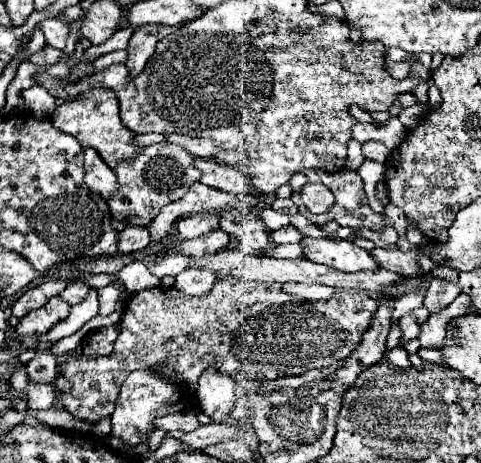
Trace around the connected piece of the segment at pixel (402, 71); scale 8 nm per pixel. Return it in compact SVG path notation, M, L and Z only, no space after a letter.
M412 60L406 62L395 62L393 67L388 68L388 72L394 78L404 79L408 76L412 63Z

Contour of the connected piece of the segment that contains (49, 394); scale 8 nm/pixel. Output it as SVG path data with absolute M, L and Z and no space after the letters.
M51 383L47 385L27 385L27 397L29 397L29 409L31 411L43 411L51 409L55 401L55 387Z

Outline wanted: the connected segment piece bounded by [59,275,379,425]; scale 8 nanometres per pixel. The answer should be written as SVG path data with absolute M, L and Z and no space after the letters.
M233 275L217 279L213 289L201 297L183 295L183 291L175 287L145 289L133 293L127 299L121 319L121 331L115 341L115 349L109 355L93 357L93 355L85 355L81 349L75 349L65 355L59 373L71 383L71 391L59 393L59 399L61 405L73 417L89 425L95 425L113 413L119 387L131 371L157 367L159 363L167 363L171 367L171 371L167 373L169 377L175 377L177 381L187 383L191 387L197 385L197 379L207 367L237 375L239 379L261 379L261 381L301 375L309 369L321 369L331 365L333 361L347 359L351 351L357 349L361 335L371 325L371 319L375 317L377 309L379 309L379 301L371 299L365 291L337 291L327 301L305 301L289 293L283 293L280 283L243 281L243 279L235 279Z

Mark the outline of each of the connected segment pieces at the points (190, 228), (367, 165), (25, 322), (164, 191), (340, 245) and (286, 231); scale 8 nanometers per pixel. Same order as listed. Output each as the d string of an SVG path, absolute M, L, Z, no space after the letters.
M199 213L193 217L185 217L177 223L177 231L183 239L195 239L209 231L219 229L219 215L217 213Z
M364 161L363 164L357 170L357 175L363 179L363 185L365 185L365 191L367 191L367 197L369 197L369 203L375 211L379 211L379 214L384 213L384 207L377 201L375 197L375 187L377 183L381 183L385 177L386 167L376 161Z
M59 295L49 299L41 309L31 311L31 315L25 315L19 325L17 333L19 335L35 335L35 333L45 333L49 331L57 321L65 319L69 315L71 305L65 303Z
M167 141L145 147L145 151L135 159L119 161L119 165L115 167L115 175L117 175L119 189L107 201L111 215L117 221L123 221L127 225L141 225L141 227L151 223L151 219L157 217L157 213L167 203L181 199L189 191L189 187L201 179L201 171L195 167L195 155Z
M305 237L303 245L305 245L303 253L309 261L333 267L337 271L355 273L355 271L363 271L363 269L369 269L369 271L379 269L379 263L375 263L375 259L371 259L371 253L357 247L349 239L343 241L343 239Z
M287 225L287 227L281 227L281 229L273 231L271 237L273 237L273 241L277 245L281 245L281 243L297 243L301 239L301 233L293 225Z

